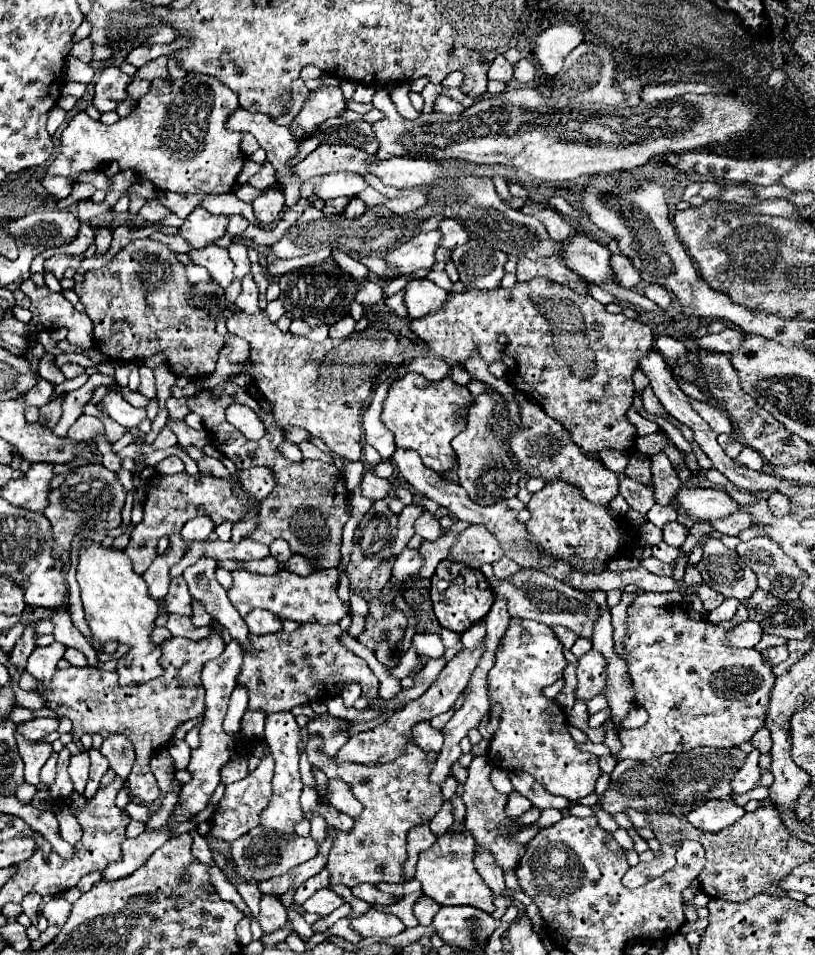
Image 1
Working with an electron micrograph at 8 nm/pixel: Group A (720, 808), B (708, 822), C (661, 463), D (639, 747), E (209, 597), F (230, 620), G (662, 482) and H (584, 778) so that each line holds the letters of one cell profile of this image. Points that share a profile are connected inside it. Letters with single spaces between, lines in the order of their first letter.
A B
C G
D
E F
H

